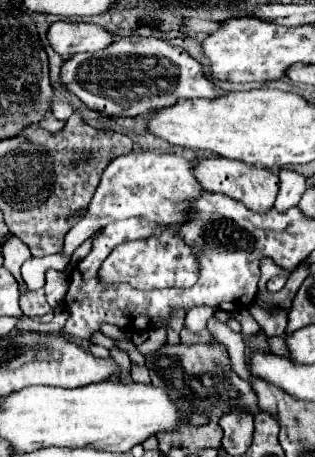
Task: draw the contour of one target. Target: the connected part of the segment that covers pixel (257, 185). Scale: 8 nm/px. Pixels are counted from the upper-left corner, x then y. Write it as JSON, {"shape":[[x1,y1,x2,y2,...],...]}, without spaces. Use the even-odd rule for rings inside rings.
{"shape":[[197,158,195,162,195,176,201,182,203,190,209,192,221,192,233,200,243,202,249,210,257,212,257,214,265,214,269,208,273,208,273,200,277,196,277,176,271,170,263,170,263,168,251,168,243,162,237,160,229,160,229,158]]}

